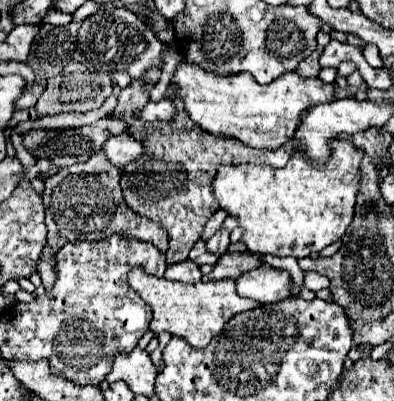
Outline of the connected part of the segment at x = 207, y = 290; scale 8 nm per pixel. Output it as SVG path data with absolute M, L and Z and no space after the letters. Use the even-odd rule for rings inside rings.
M141 266L131 270L131 274L127 274L127 280L129 280L129 286L153 308L153 320L149 322L149 330L153 330L155 334L161 334L167 330L169 334L185 338L193 348L205 348L211 342L211 338L221 332L225 322L233 314L239 314L257 306L257 302L249 298L241 298L237 294L233 280L185 284L185 282L173 282L167 278L155 278L143 272Z

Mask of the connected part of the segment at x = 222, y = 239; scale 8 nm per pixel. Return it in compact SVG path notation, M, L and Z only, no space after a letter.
M217 230L207 240L207 250L211 250L211 254L225 254L227 248L229 248L229 232L227 230Z

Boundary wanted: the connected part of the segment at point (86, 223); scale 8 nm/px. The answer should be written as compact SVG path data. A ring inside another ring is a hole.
M99 152L91 156L89 162L61 168L59 172L45 180L45 192L41 198L45 206L45 224L49 234L47 246L43 250L43 260L53 260L53 252L63 248L67 242L77 240L93 242L107 238L111 234L123 234L127 238L151 242L159 250L167 250L165 230L127 208L119 188L119 178L121 170L113 166L103 152Z

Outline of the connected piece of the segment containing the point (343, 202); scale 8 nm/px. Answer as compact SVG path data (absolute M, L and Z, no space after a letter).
M347 140L331 142L331 158L323 166L315 166L307 162L307 154L293 152L285 168L271 168L271 166L219 166L213 192L219 202L219 208L225 210L229 216L239 220L243 228L241 242L247 250L255 254L273 254L273 256L295 256L305 258L311 252L321 252L325 246L339 240L353 218L355 196L359 190L359 162L363 154Z

